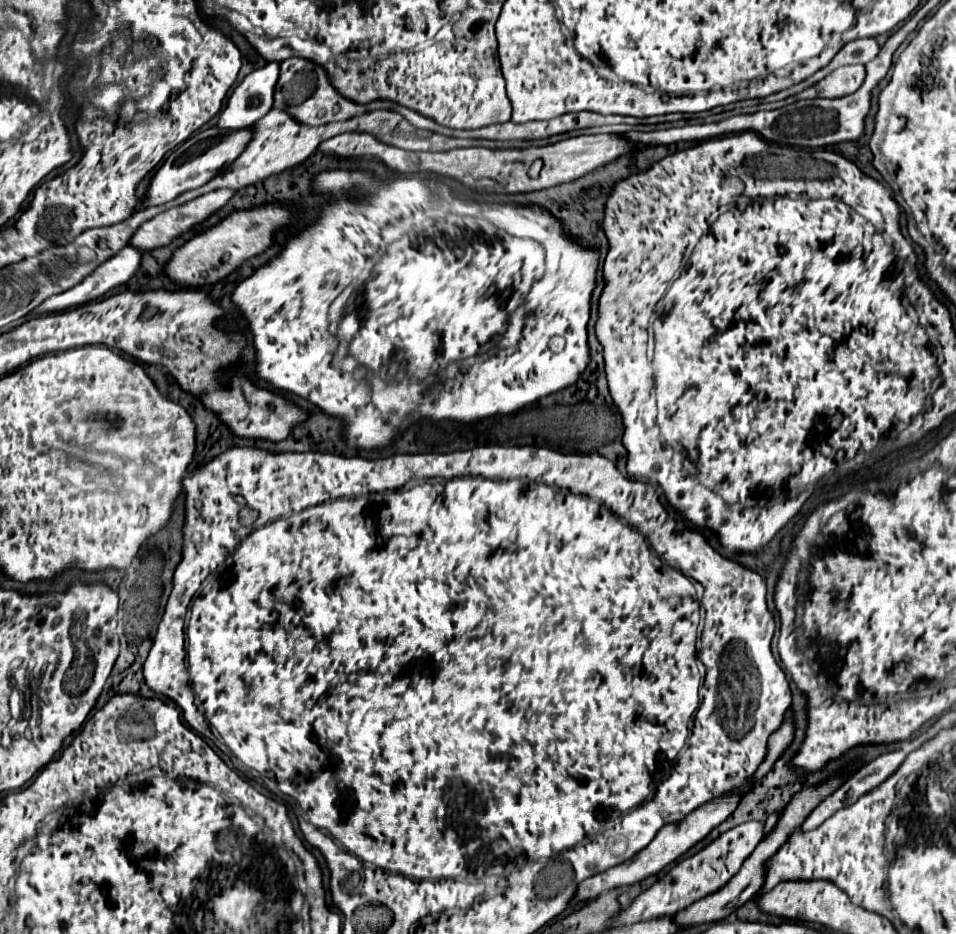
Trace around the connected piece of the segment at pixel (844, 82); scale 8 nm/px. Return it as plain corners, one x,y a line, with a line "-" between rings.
850,65
832,71
828,77
818,81
808,91
798,93
794,99
812,99
812,97
844,97
860,89
866,79
864,65

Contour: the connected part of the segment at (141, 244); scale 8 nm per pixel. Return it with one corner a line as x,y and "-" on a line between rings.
214,191
208,195
202,195
182,207
174,207
144,225
134,233
130,245
138,251
154,251
158,247
170,245
176,237
184,235
194,225
202,223
206,217
210,217
216,209
224,207
226,201
234,195
234,191

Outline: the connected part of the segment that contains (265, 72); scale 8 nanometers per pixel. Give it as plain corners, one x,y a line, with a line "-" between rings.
270,61
246,75
244,81
236,85
232,95
228,97
226,109
220,113
218,119
218,127
242,129
262,119
274,105
274,87
278,81
278,73
280,63

